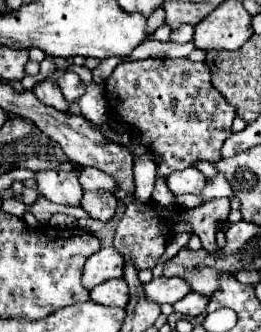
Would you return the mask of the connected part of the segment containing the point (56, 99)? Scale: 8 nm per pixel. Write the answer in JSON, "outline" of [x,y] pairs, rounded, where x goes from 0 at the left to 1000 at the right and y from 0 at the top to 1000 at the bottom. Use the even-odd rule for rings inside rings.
{"outline":[[[199,238],[138,244],[138,256],[130,256],[123,274],[130,274],[130,286],[138,286],[161,310],[176,310],[176,316],[222,328],[222,334],[261,334],[261,310],[253,310],[245,286],[230,280],[230,262],[215,256],[215,244],[199,244]]]}

